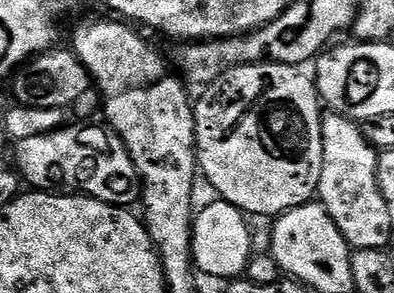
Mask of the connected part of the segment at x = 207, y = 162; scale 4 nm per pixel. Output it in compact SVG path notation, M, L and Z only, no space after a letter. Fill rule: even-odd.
M256 62L250 66L230 66L227 73L221 74L202 89L205 91L202 92L201 99L196 99L193 119L197 133L197 161L200 173L215 186L222 199L244 211L246 215L273 214L272 216L280 216L293 210L296 206L303 206L307 202L314 201L319 176L323 172L323 132L321 131L323 103L321 95L317 93L316 81L310 75L308 78L303 71L301 66L288 66L278 62Z

